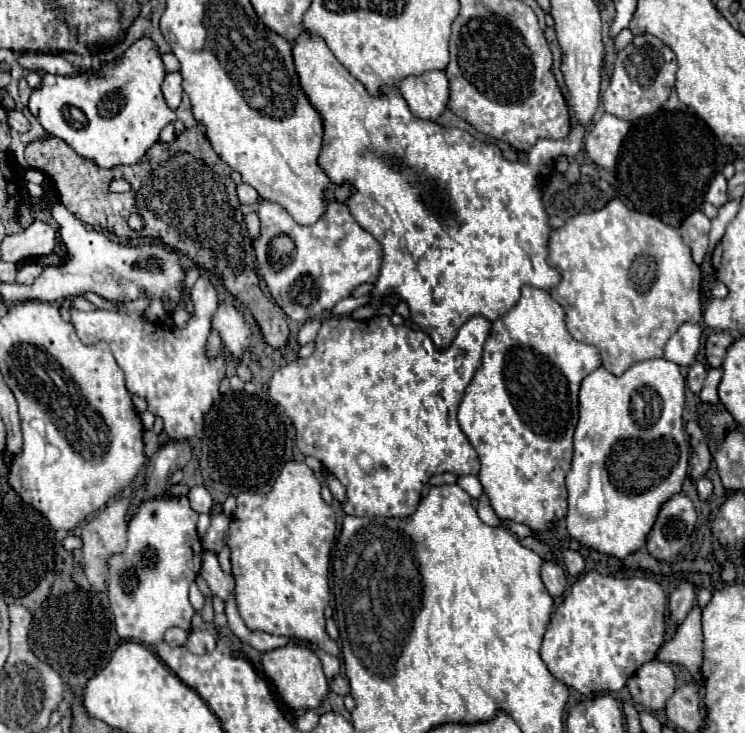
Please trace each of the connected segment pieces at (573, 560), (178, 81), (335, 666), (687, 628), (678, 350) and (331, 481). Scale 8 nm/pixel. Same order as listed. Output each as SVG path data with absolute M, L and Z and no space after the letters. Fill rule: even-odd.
M560 548L562 552L562 558L564 558L564 564L566 564L566 570L570 576L578 576L584 572L584 558L582 554L572 554L572 550L566 550L566 548Z
M170 72L166 78L164 78L164 84L162 84L162 92L164 92L164 98L166 98L166 104L176 110L182 102L182 76L178 72Z
M306 642L310 648L314 648L314 652L320 656L320 660L322 660L322 666L324 666L324 674L326 674L326 678L328 678L328 684L334 680L334 676L340 672L340 660L336 658L336 656L330 656L330 654L326 654L326 652L322 652L322 650L318 650L318 646L314 646L314 644L310 644L310 642Z
M694 604L686 620L680 624L678 632L674 634L674 638L660 648L656 658L662 662L682 664L694 676L700 672L700 664L702 664L702 640L704 638L700 626L700 606Z
M682 324L678 332L668 340L664 348L664 358L670 362L676 362L678 366L690 366L694 364L696 352L700 348L702 328L698 324Z
M324 474L324 478L326 478L326 484L328 484L328 488L330 488L334 500L342 502L342 500L344 500L344 486L342 486L332 474Z

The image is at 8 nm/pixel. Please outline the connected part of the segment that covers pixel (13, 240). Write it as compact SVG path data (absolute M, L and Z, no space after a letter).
M34 222L20 234L6 236L2 242L2 262L22 262L30 256L46 256L54 250L56 232L46 222Z

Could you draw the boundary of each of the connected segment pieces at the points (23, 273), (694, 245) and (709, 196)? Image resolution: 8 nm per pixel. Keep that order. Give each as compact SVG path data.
M36 262L24 264L24 266L18 270L16 282L18 282L18 284L32 284L40 274L42 274L42 266L40 266L40 264L36 264Z
M694 210L688 218L684 218L680 226L680 234L684 242L692 250L692 258L696 264L702 264L708 248L708 232L710 232L710 218L702 210Z
M716 174L716 178L712 180L712 184L706 192L706 200L716 208L724 206L724 202L728 200L728 196L726 196L726 178L722 174Z

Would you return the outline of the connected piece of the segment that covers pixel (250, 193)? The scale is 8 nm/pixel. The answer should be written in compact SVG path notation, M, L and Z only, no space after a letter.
M240 184L238 186L238 198L242 204L254 204L258 200L258 192L250 184Z

